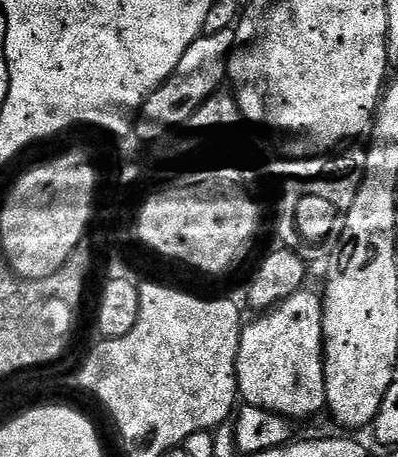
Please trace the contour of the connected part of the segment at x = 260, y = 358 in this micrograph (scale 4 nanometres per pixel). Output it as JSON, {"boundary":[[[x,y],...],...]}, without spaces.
{"boundary":[[[311,288],[298,290],[272,310],[255,316],[251,323],[242,327],[239,335],[239,351],[235,375],[239,385],[238,397],[248,406],[272,410],[285,418],[311,418],[324,413],[327,404],[327,381],[323,367],[323,300]]]}

